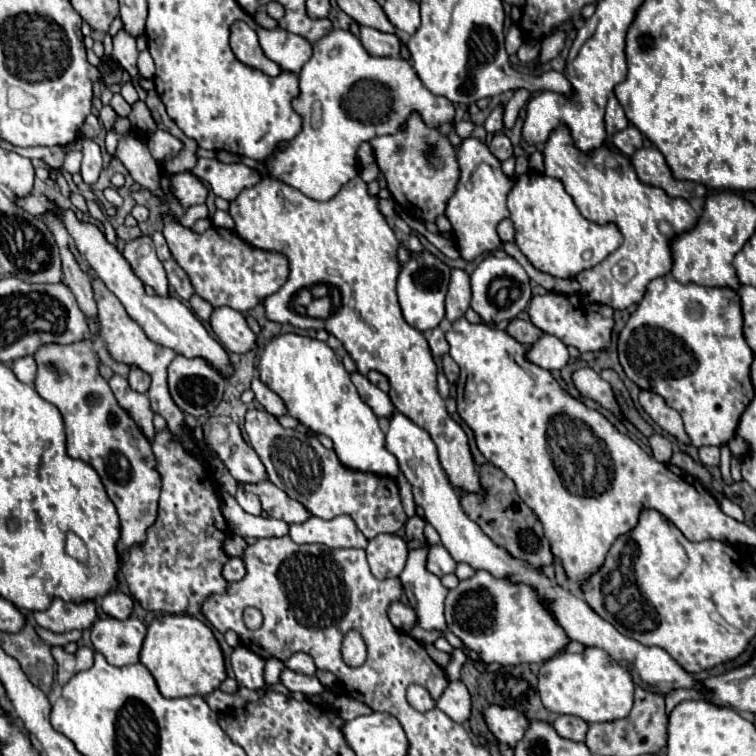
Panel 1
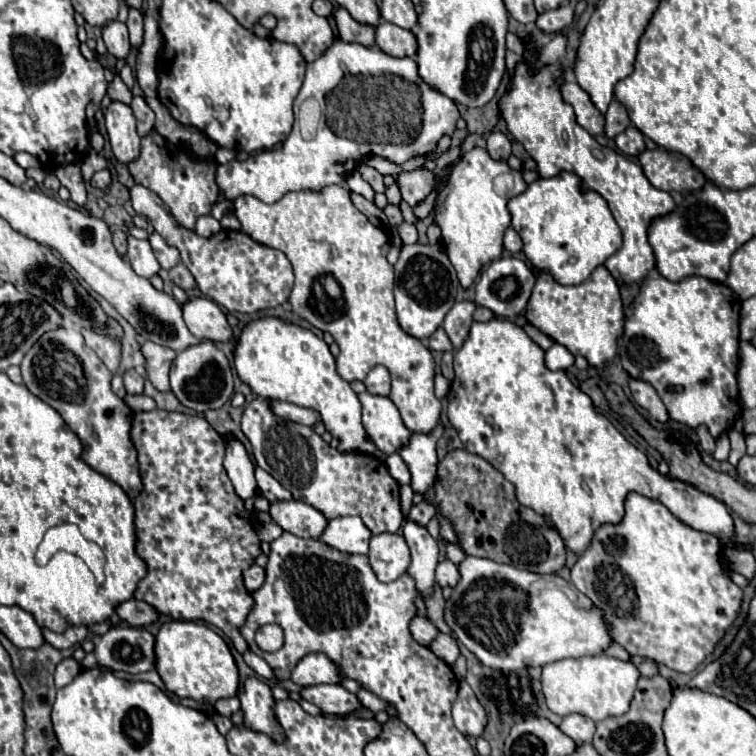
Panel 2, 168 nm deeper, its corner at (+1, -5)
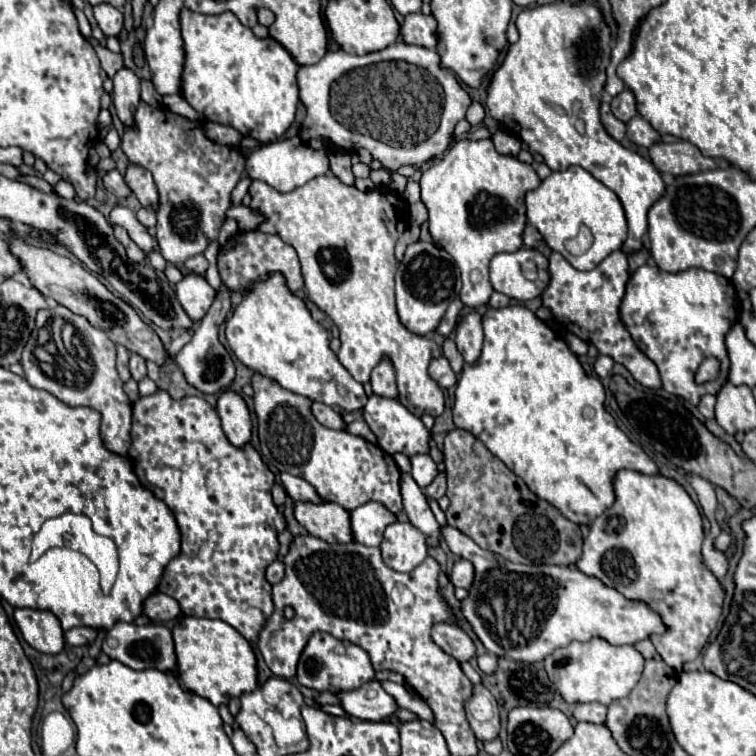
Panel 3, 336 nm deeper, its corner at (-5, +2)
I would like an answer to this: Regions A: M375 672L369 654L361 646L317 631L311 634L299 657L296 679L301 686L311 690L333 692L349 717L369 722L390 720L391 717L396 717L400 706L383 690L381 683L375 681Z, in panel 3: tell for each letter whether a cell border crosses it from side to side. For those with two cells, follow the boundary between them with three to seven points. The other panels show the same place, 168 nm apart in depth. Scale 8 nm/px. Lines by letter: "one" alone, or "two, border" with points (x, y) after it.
A: two, border (374, 681), (368, 681), (355, 689), (340, 691), (335, 694)

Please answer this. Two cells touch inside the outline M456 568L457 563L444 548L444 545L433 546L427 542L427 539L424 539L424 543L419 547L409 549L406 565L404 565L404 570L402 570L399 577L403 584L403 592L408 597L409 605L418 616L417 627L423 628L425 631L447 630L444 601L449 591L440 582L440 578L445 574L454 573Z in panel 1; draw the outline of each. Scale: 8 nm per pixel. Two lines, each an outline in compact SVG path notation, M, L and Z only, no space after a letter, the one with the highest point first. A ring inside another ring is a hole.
M424 539L419 547L409 549L406 565L399 577L409 605L418 616L417 627L425 631L446 631L444 601L449 591L440 582L441 577L427 569L430 546L427 539Z
M444 545L430 546L427 556L427 569L429 572L433 572L438 577L442 577L445 574L452 574L456 571L457 563L454 558L450 556Z

